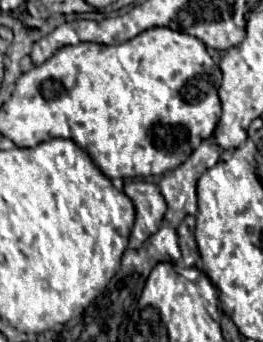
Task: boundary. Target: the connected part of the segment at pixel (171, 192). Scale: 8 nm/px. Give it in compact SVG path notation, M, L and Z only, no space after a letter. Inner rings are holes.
M204 140L184 164L166 172L160 180L158 186L168 204L164 218L172 220L174 228L180 226L184 216L196 214L196 182L208 166L214 166L220 160L220 156L222 150L210 140Z

